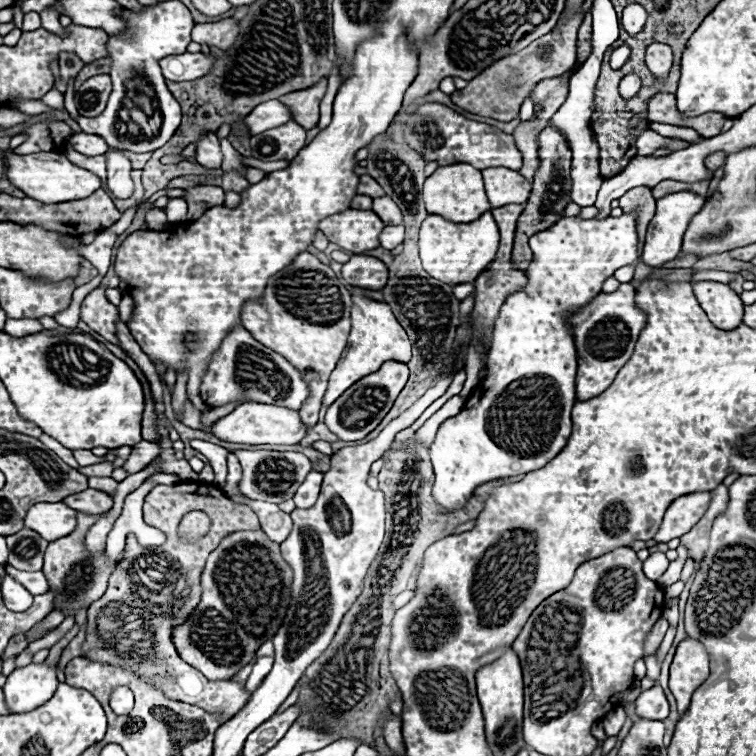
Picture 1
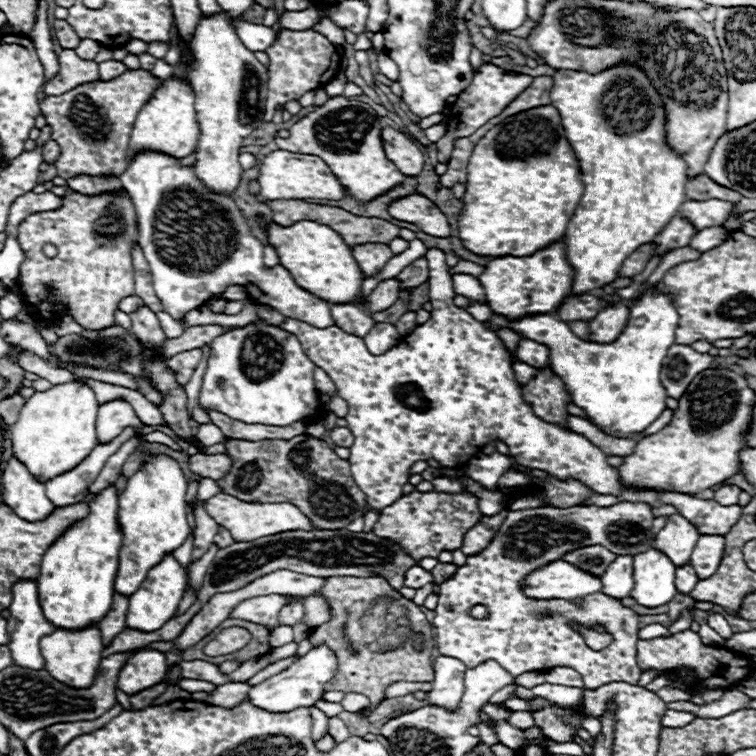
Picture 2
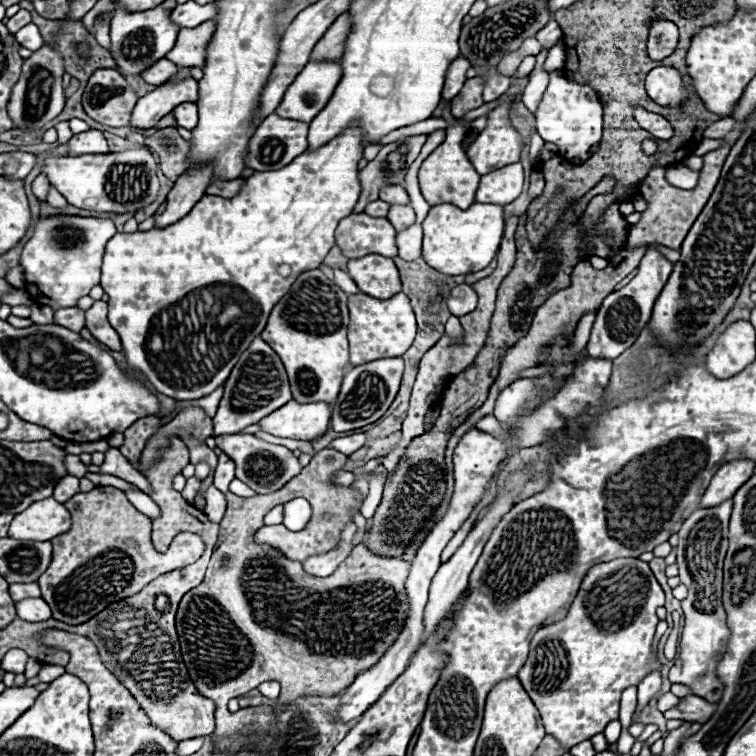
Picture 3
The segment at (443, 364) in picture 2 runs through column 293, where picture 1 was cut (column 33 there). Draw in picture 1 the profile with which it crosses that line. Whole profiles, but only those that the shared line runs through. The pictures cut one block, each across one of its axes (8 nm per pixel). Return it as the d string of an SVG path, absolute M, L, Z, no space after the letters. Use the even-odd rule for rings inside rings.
M8 318L4 324L4 332L14 338L22 338L28 334L42 332L42 324L34 318Z

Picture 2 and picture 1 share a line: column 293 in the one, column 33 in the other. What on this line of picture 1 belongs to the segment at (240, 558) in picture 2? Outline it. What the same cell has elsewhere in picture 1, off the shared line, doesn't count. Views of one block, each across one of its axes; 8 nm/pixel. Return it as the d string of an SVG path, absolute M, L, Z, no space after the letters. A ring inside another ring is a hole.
M22 528L20 532L8 536L10 556L6 564L18 570L42 570L42 558L46 546L48 542L38 534L34 534L34 530Z

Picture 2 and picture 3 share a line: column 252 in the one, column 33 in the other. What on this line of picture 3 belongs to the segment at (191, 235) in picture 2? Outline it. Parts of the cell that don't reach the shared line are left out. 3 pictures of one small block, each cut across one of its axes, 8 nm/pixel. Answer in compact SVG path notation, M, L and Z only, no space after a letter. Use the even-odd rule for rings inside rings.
M52 216L40 218L34 236L22 250L20 264L26 274L26 292L40 304L54 310L76 306L90 288L100 284L100 264L106 242L116 234L116 226L108 218Z

